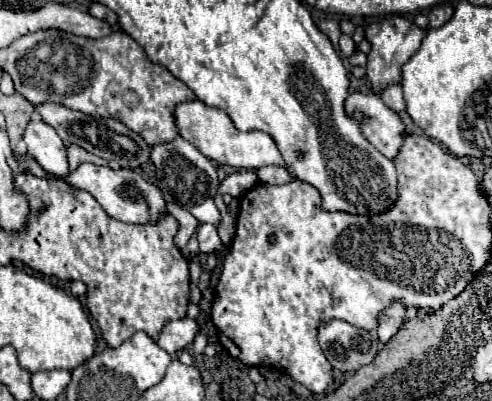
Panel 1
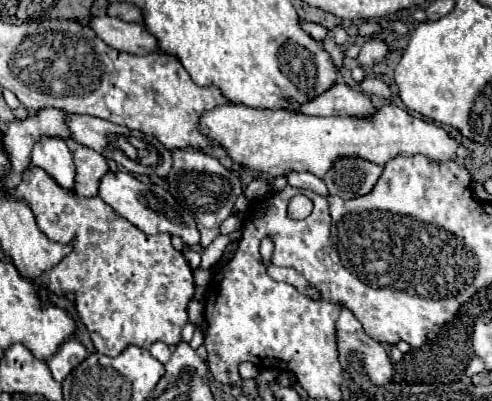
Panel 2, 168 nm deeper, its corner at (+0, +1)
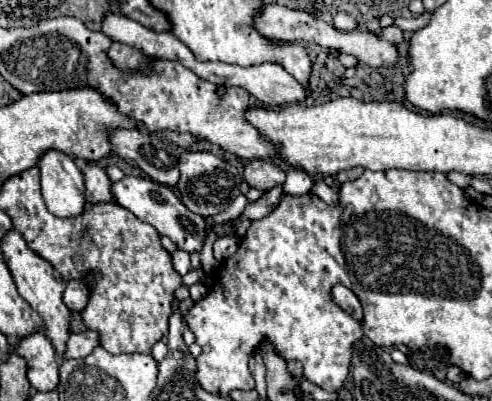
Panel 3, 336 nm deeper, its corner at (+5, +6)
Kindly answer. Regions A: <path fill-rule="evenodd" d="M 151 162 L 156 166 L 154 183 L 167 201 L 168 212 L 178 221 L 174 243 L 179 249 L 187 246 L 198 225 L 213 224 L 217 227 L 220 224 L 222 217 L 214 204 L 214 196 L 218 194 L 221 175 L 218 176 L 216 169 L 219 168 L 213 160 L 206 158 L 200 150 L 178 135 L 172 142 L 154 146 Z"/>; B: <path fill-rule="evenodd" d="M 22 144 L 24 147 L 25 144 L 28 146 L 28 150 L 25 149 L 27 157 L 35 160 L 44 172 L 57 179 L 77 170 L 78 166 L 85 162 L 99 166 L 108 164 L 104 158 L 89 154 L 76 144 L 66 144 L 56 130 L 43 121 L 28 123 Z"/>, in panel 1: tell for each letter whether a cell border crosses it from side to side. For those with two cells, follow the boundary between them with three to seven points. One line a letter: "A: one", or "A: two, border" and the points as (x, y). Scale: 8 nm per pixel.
A: two, border (167, 202), (173, 201), (185, 209), (199, 224)
B: two, border (66, 144), (66, 157), (70, 171)

